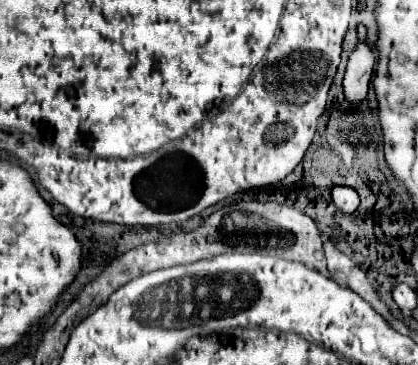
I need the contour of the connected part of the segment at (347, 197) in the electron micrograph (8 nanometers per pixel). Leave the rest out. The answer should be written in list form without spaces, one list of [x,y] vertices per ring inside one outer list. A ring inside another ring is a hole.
[[[335,186],[331,190],[331,196],[335,206],[343,212],[355,212],[359,206],[359,194],[349,186]]]

